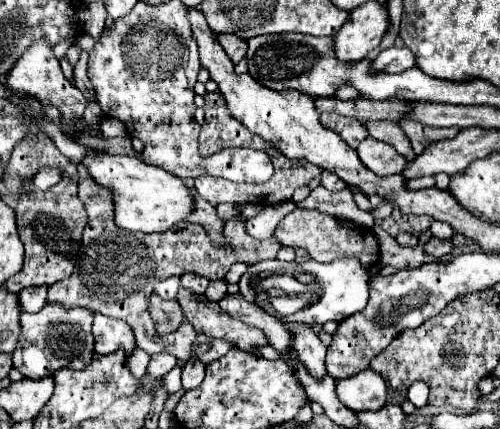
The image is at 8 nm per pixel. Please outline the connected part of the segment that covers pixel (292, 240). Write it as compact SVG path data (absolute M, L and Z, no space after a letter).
M296 208L294 212L290 212L276 228L274 236L284 244L284 246L296 246L296 248L304 248L316 262L332 262L336 258L356 258L360 260L360 264L364 268L370 268L378 262L380 258L380 250L378 250L378 240L374 236L372 230L364 228L364 226L350 226L344 220L338 220L334 216L322 214L318 210L304 210L304 208Z

